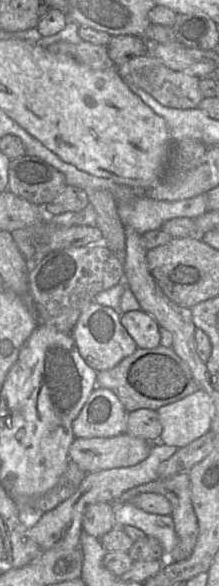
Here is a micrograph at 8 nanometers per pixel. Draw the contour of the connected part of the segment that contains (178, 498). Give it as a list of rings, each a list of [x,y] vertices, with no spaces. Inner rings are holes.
[[[188,473],[168,478],[158,478],[125,491],[113,504],[115,507],[130,501],[143,493],[163,495],[171,504],[171,516],[177,535],[177,545],[168,557],[168,561],[181,561],[188,558],[197,542],[198,521],[192,505],[190,478]]]

